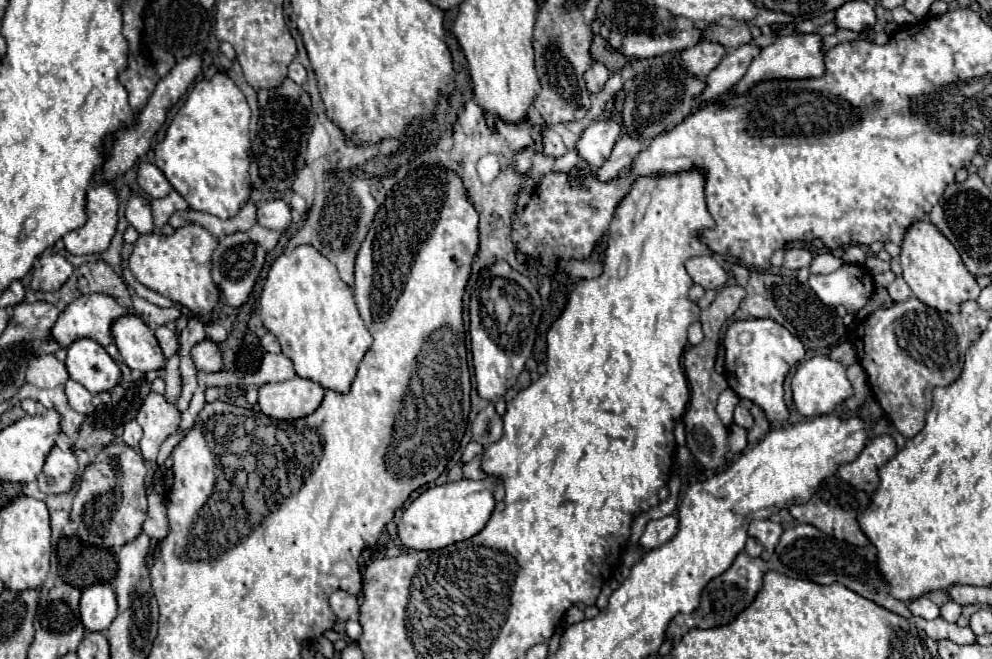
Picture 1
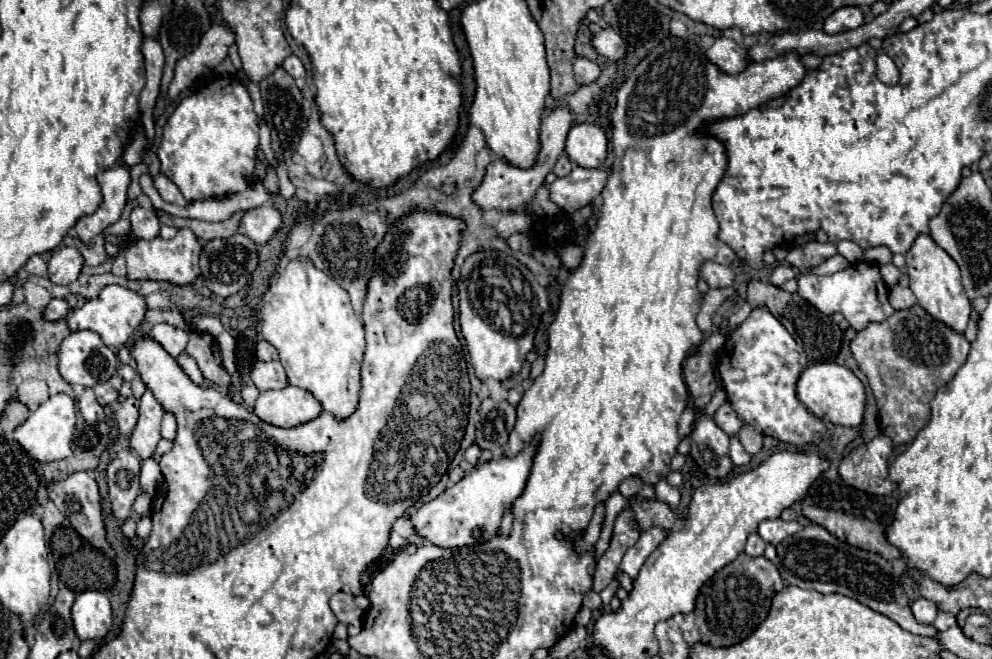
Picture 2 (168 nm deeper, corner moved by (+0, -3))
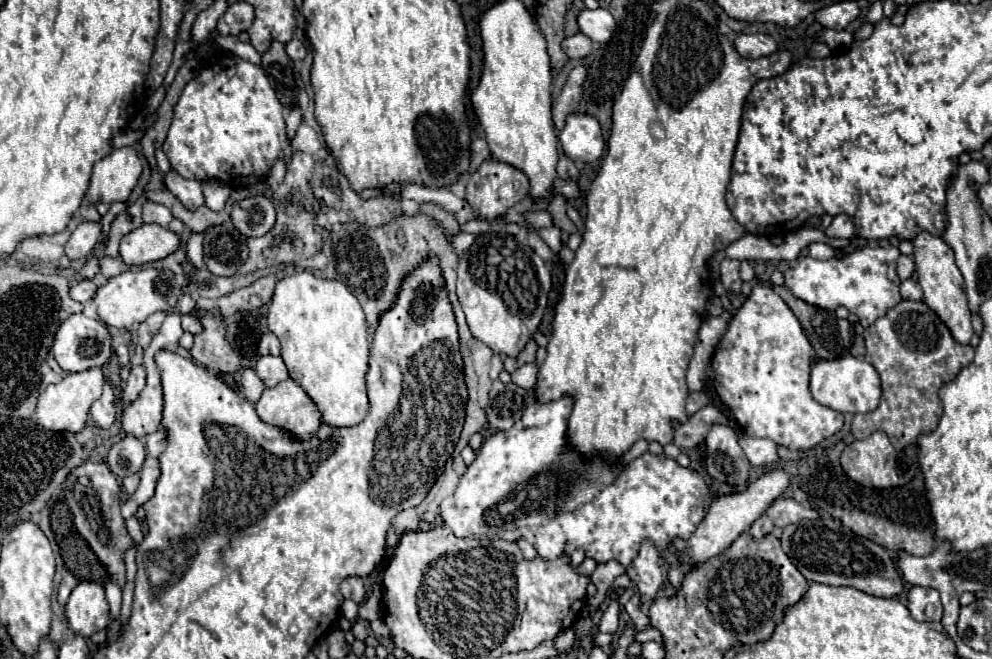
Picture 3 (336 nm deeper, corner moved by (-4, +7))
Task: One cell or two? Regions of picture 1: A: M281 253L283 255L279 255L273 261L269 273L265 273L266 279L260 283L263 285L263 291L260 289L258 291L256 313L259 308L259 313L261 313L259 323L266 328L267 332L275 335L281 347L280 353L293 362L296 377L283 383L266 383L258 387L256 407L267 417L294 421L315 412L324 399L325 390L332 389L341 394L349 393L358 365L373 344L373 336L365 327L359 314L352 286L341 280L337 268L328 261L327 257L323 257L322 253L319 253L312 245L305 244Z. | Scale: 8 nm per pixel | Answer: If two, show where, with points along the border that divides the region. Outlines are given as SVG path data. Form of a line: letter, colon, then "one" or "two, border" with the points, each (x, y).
A: two, border (296, 376), (318, 382), (326, 389)

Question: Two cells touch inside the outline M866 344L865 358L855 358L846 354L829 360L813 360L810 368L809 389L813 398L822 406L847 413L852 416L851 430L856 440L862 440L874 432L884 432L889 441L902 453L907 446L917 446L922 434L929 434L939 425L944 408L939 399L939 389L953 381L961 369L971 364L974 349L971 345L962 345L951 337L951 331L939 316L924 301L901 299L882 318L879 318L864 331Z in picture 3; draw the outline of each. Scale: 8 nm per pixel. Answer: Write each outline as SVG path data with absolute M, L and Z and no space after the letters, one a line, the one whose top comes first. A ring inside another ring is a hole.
M901 299L882 318L879 318L864 331L866 344L865 359L872 364L881 377L882 395L879 406L870 413L857 413L853 416L851 430L856 440L862 440L874 432L884 432L889 441L902 453L907 446L917 446L922 434L929 434L939 425L944 408L939 399L939 389L953 381L961 369L971 364L974 349L971 345L962 345L951 337L951 331L939 316L924 301Z
M850 354L829 360L813 360L809 389L815 401L822 406L837 412L849 412L852 416L873 412L879 406L882 395L881 377L877 369L865 358L855 358Z

